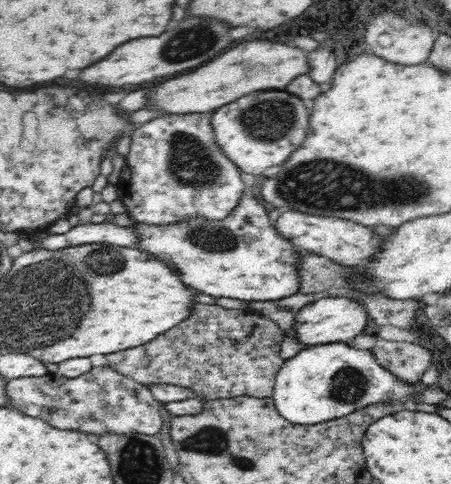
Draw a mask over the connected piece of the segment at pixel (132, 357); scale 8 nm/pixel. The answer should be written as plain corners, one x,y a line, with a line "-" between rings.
197,304
194,305
193,313
182,321
182,324
176,325
174,329
167,333
160,334
154,340
146,344
136,346
128,350
121,350
112,354
107,354
108,364
117,370
120,374
132,378
136,382
148,387
150,384
169,384
179,387
188,388
194,391
194,398
203,398
203,400
218,400
223,398
243,397
244,395
254,398
268,398
273,395
273,388
276,378
276,373
282,368
285,360
280,357
281,344
283,342
284,333
278,327
275,321
265,317
263,314
253,310
234,310
222,307
221,305

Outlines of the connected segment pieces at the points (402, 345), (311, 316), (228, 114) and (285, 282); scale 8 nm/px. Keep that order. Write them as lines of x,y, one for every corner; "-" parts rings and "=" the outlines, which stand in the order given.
374,335
374,357
396,377
412,384
419,383
431,366
433,353
423,345
409,341
384,340
=
322,296
314,303
301,308
296,313
296,326
292,333
296,334
296,338
311,345
325,345
333,342
343,342
358,334
362,334
368,320
372,317
368,314
367,308
360,304
359,301
354,301
346,297
330,297
=
286,90
248,94
212,113
217,143
224,154
248,174
262,174
266,168
282,165
288,154
304,142
308,130
309,114
303,100
=
248,192
242,195
239,205
223,221
208,221
202,217
192,217
177,225
150,226
136,222
140,244
137,248
153,254
167,262
182,282
197,290
217,298
238,298
238,300
280,300
299,293
299,262
302,250
298,250
272,225
264,206
251,198

